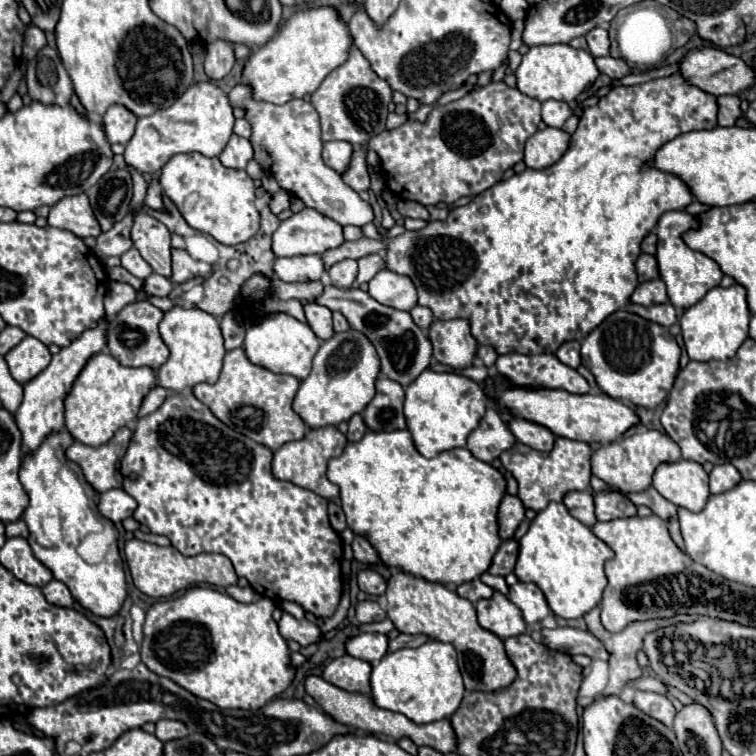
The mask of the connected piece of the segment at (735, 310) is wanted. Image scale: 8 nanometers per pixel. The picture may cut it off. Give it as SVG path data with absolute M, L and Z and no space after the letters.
M735 284L731 288L713 288L709 290L695 306L687 308L679 320L681 336L685 350L691 360L709 362L709 360L729 360L735 356L737 348L749 336L749 308L745 288Z

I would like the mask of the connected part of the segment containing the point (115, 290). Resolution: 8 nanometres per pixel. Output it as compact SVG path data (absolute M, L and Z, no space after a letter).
M113 282L109 286L109 292L105 296L105 308L107 308L107 316L115 316L125 304L135 302L137 300L137 290L129 284L121 284L121 282Z

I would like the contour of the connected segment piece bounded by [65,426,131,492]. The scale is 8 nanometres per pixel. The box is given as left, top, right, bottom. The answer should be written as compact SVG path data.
M123 426L103 446L93 448L93 446L85 446L81 442L73 442L65 454L69 460L79 464L85 480L97 492L107 492L111 488L121 486L123 476L119 472L119 462L125 454L125 448L129 446L129 436L131 436L131 430L127 426Z

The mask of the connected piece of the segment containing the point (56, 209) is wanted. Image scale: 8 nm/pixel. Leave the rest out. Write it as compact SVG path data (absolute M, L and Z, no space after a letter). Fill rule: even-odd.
M85 194L65 196L59 202L55 202L49 210L47 222L49 226L69 230L79 238L101 234L101 228L97 228L97 220L93 220L93 210Z

